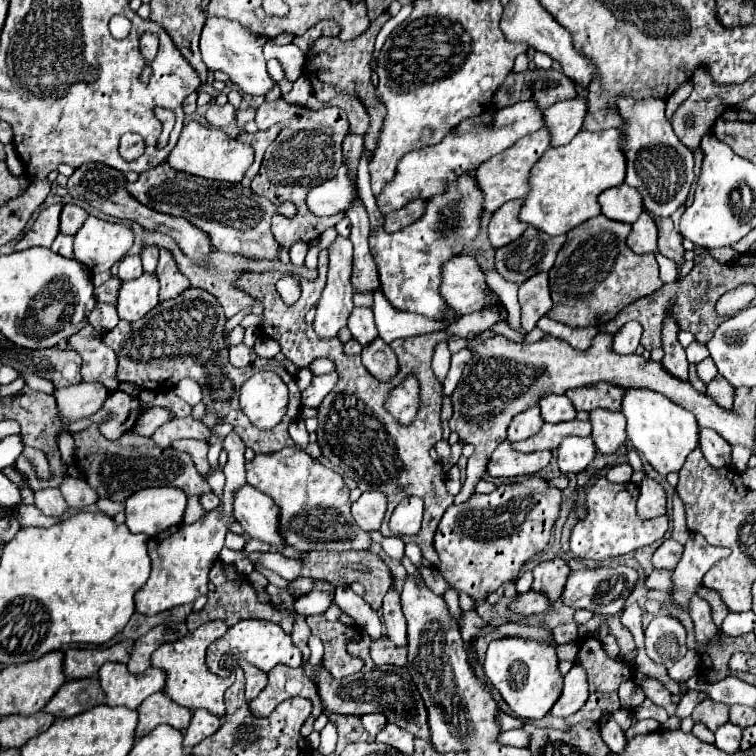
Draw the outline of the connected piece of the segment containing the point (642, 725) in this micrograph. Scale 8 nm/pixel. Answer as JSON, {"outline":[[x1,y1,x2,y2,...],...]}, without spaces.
{"outline":[[645,719,633,723,631,728,625,732,626,740,630,740,638,734,644,734,648,732,653,732,660,729,661,725,654,719]]}

